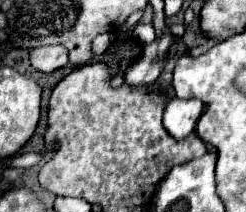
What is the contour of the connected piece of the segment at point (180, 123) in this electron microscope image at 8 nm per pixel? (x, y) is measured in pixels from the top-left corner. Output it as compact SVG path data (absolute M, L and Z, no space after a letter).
M171 99L165 107L163 125L175 139L185 139L197 127L203 113L203 103L199 99Z

